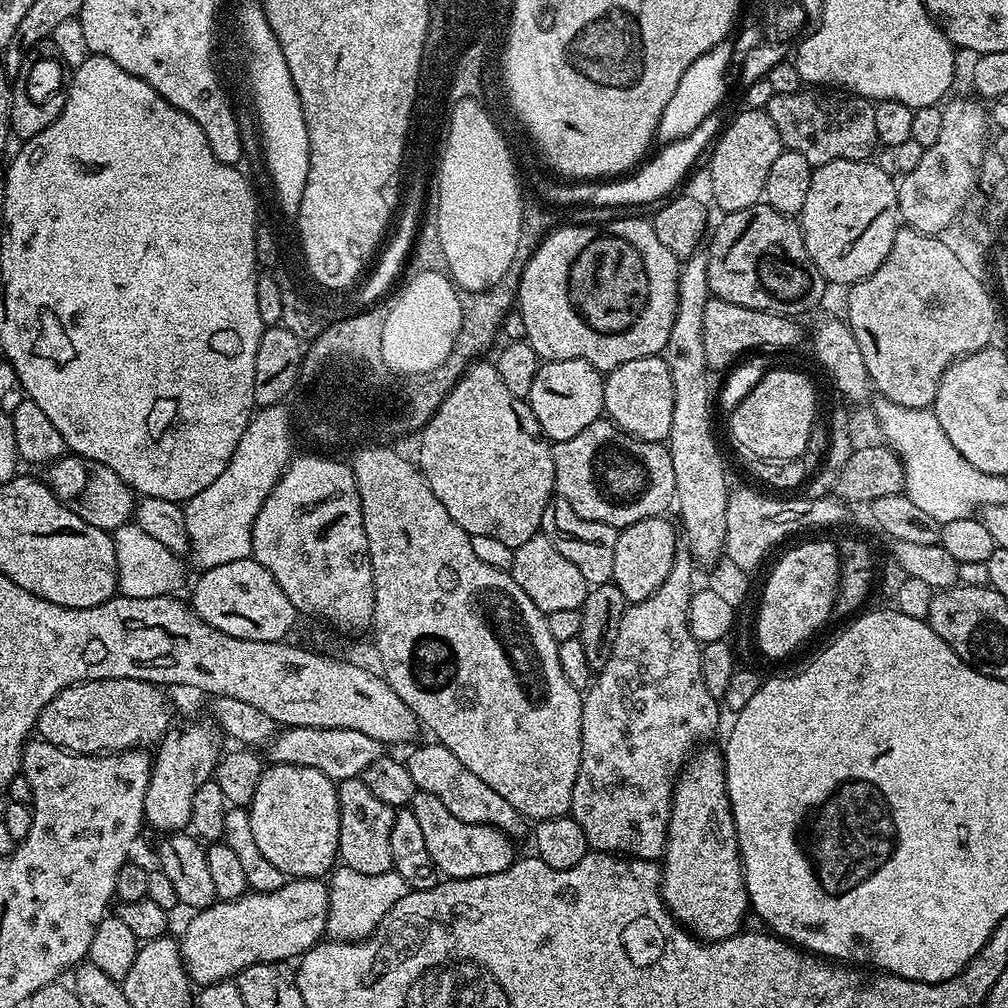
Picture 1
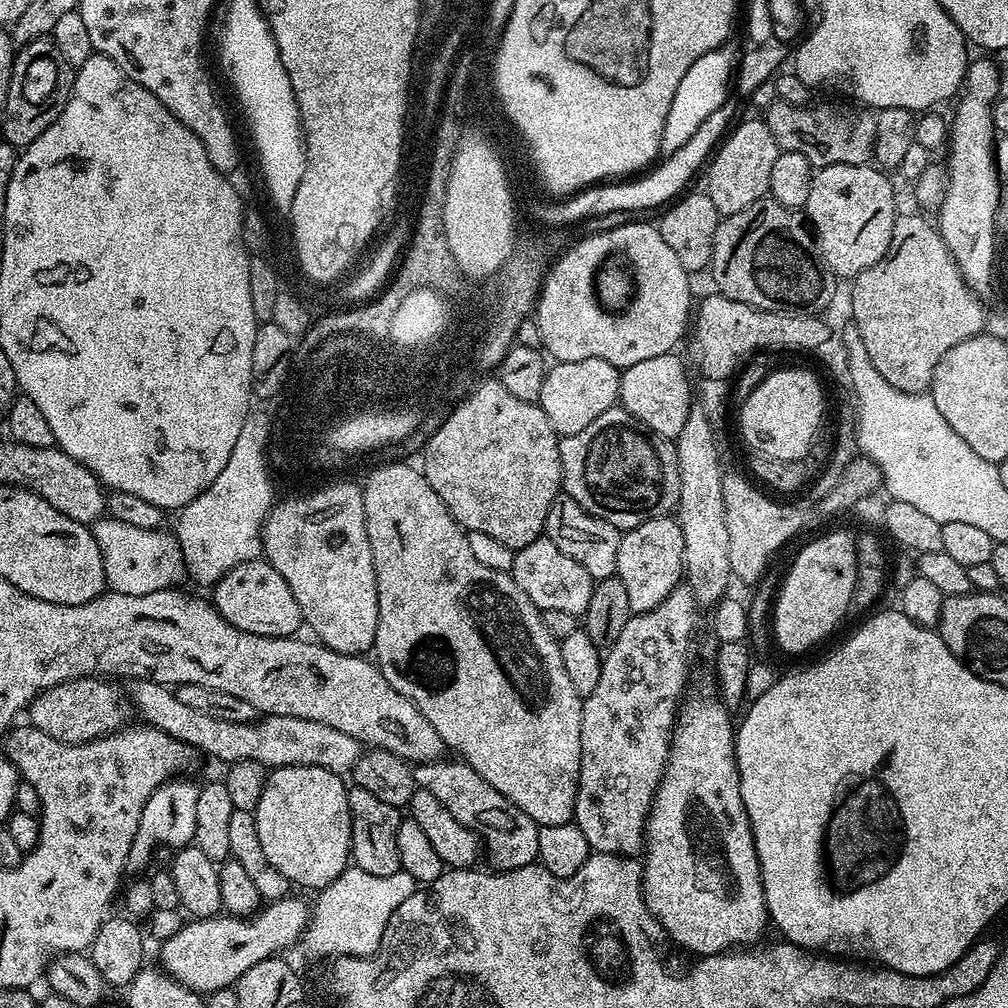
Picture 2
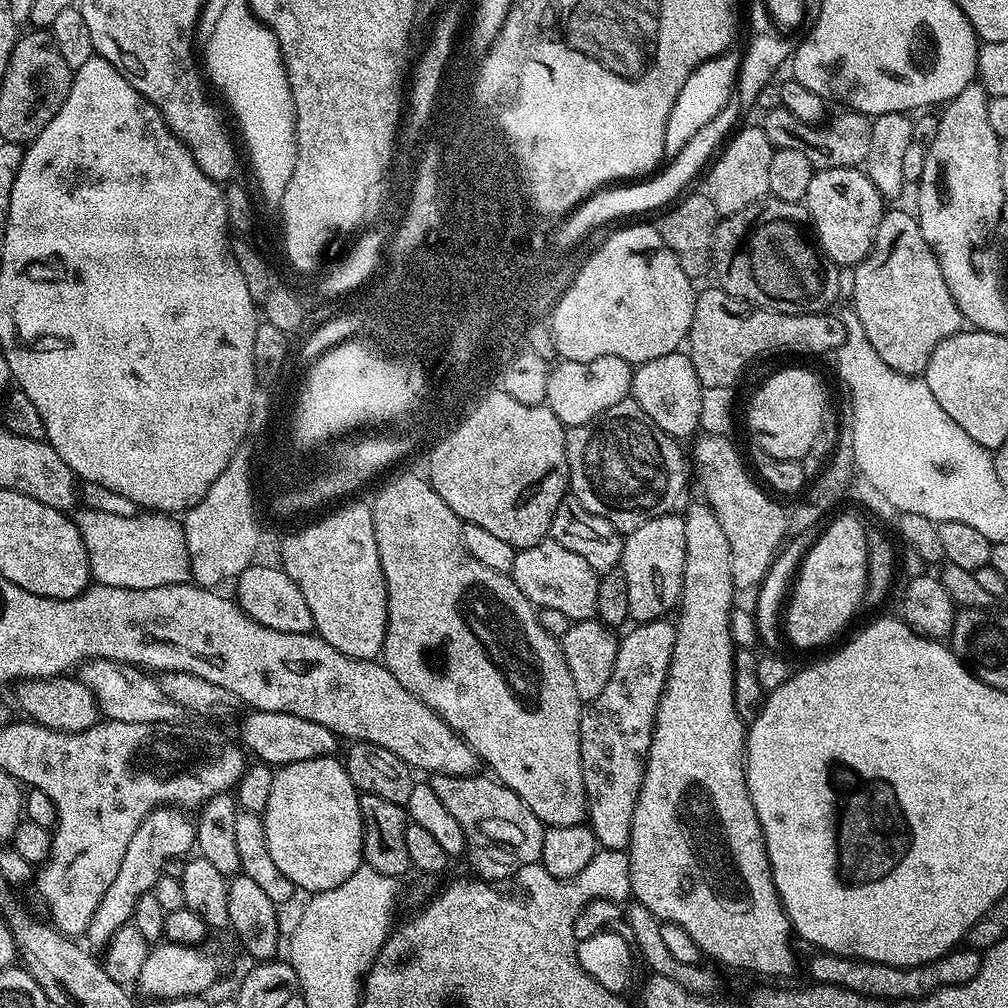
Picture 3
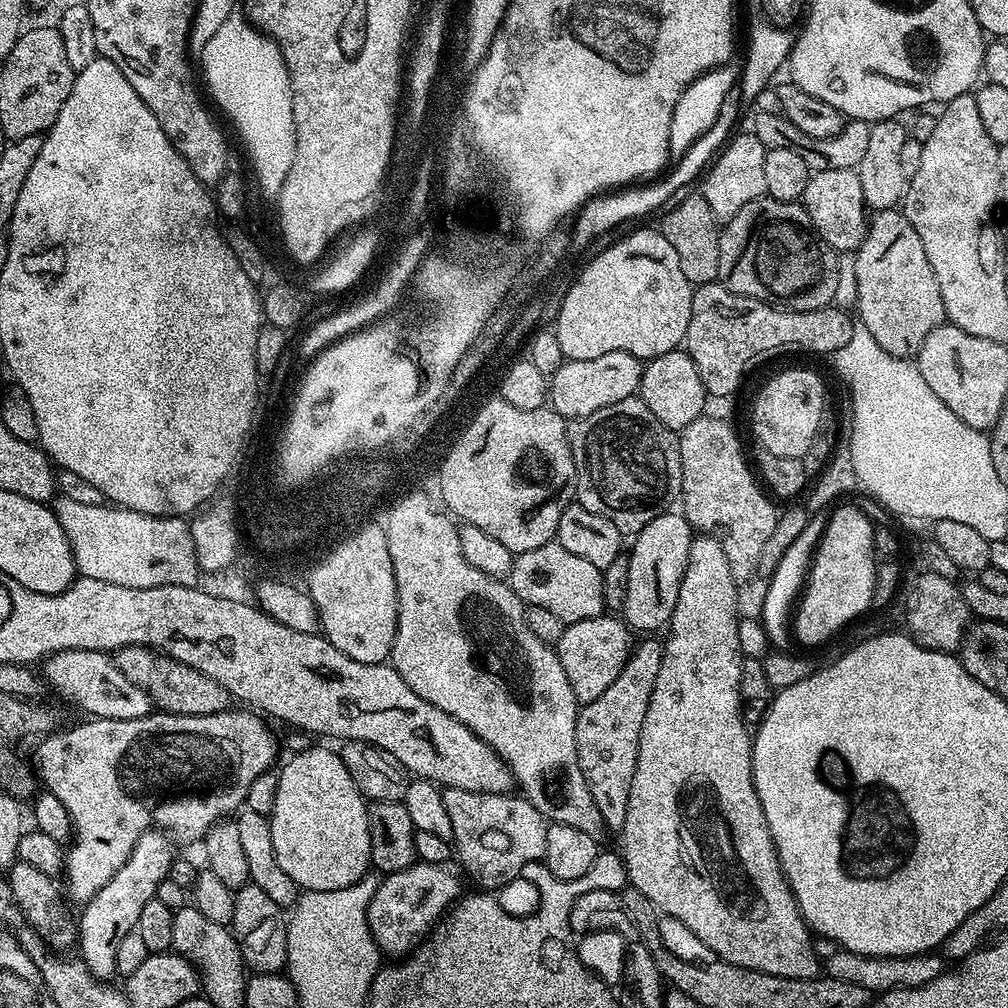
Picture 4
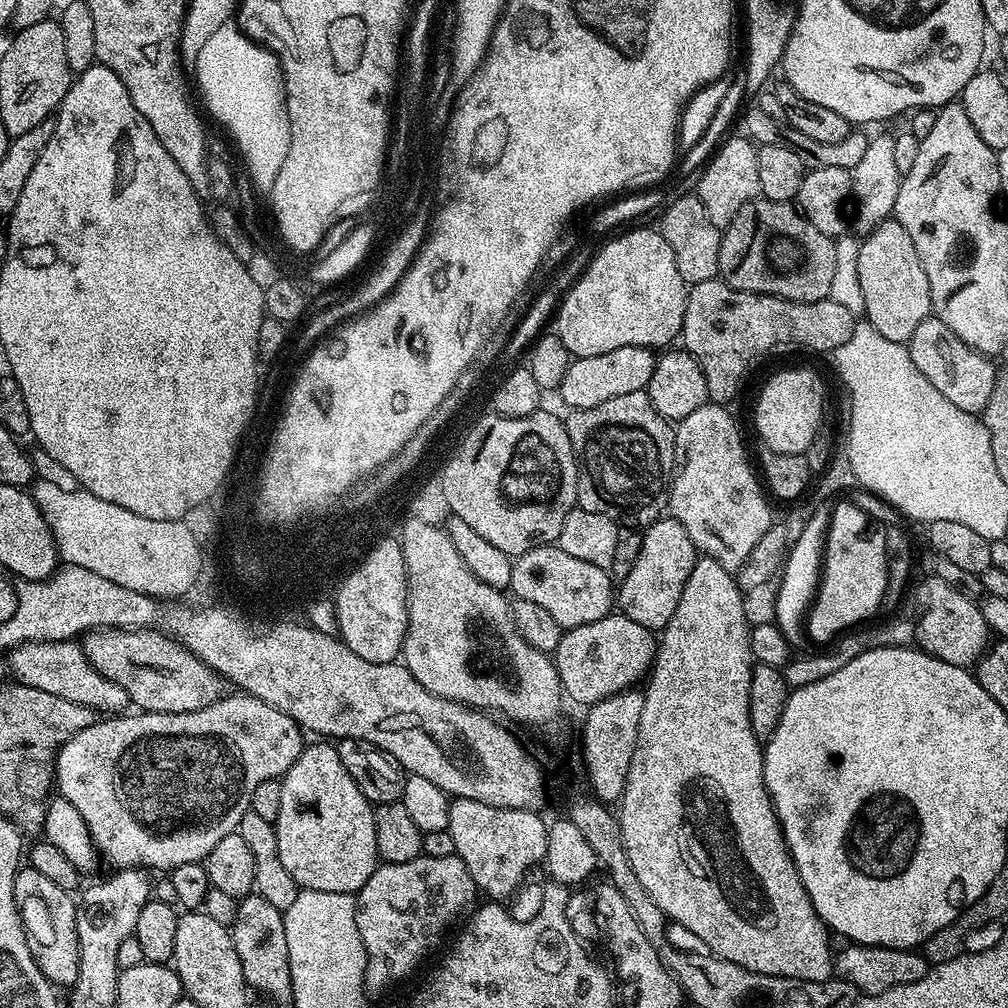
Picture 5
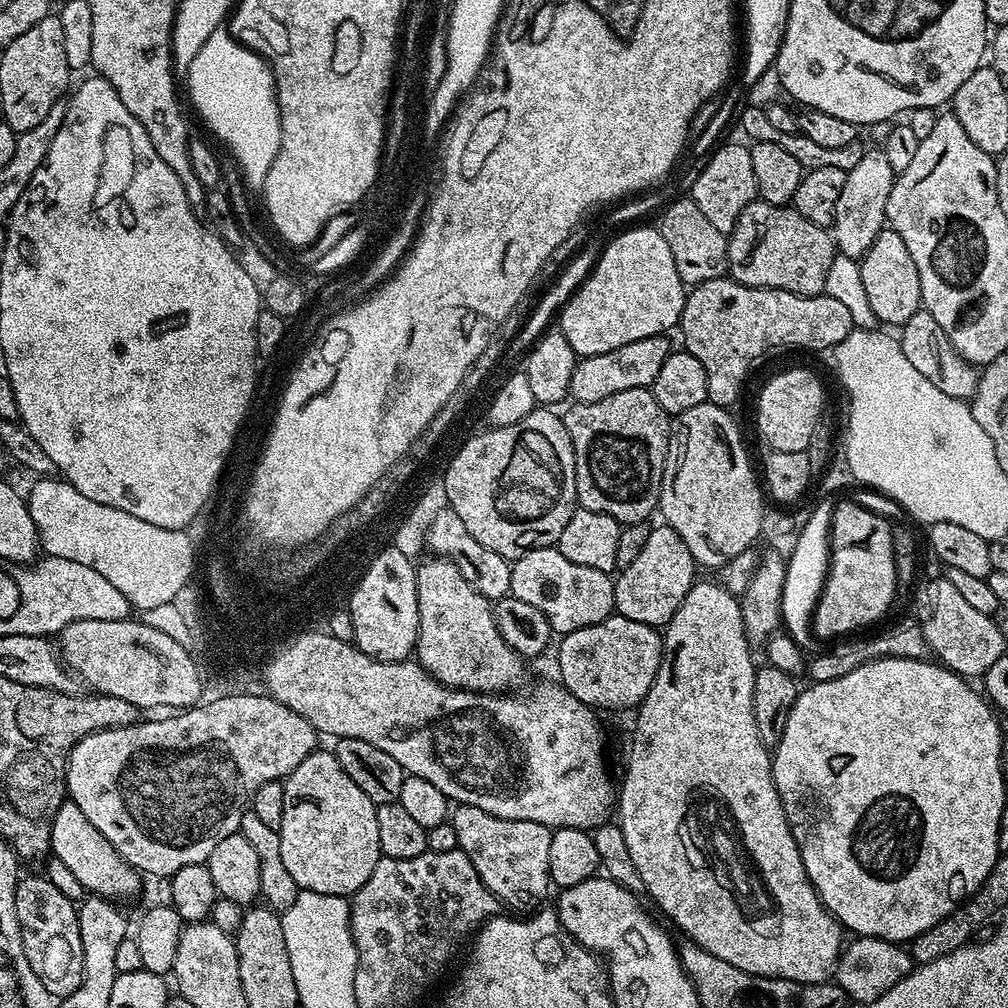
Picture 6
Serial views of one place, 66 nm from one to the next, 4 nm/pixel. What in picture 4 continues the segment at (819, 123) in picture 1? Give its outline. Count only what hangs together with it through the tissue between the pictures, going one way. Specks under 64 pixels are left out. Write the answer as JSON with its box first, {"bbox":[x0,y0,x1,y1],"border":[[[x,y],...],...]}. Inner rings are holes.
{"bbox":[750,112,872,172],"border":[[[756,112],[753,117],[752,128],[750,128],[751,135],[756,136],[758,142],[764,144],[765,149],[794,150],[796,153],[802,154],[802,158],[806,158],[806,166],[812,172],[846,170],[847,168],[859,169],[862,157],[866,155],[870,142],[872,124],[867,120],[848,120],[842,126],[841,133],[835,134],[832,138],[812,138],[798,130],[798,127],[781,114]]]}

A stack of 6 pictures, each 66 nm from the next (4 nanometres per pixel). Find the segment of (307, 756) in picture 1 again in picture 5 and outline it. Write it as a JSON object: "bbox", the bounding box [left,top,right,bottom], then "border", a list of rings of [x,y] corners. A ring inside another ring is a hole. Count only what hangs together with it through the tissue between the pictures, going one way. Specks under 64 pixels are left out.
{"bbox":[7,640,130,714],"border":[[[55,640],[54,642],[28,642],[19,644],[7,653],[8,670],[11,679],[17,684],[25,684],[34,690],[46,690],[46,694],[54,694],[58,698],[66,698],[66,702],[78,702],[78,706],[91,708],[97,714],[120,714],[129,707],[130,701],[126,690],[118,686],[118,682],[110,682],[88,660],[83,647],[76,640]]]}

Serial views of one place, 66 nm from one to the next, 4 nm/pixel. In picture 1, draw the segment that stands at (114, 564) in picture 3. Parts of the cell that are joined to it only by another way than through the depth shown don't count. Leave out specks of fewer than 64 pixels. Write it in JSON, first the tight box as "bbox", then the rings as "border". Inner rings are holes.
{"bbox":[112,522,184,598],"border":[[[133,522],[122,525],[112,533],[116,555],[116,583],[119,595],[130,598],[158,598],[179,593],[184,584],[184,564],[179,555],[150,538]]]}

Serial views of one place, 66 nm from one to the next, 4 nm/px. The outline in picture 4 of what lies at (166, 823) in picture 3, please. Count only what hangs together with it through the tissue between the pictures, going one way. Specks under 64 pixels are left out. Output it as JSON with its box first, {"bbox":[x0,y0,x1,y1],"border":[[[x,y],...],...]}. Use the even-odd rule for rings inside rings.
{"bbox":[78,831,174,982],"border":[[[163,831],[143,832],[122,870],[118,870],[118,874],[114,874],[114,878],[110,878],[110,882],[106,882],[106,886],[102,886],[102,890],[98,890],[98,894],[79,909],[78,956],[94,978],[108,982],[113,979],[111,976],[117,975],[118,945],[126,934],[136,931],[138,917],[142,915],[146,902],[155,900],[158,886],[169,879],[174,859],[171,843],[173,841]]]}

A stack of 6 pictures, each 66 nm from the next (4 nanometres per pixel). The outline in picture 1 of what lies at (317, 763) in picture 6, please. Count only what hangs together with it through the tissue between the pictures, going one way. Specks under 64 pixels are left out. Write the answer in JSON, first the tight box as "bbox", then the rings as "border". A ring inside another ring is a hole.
{"bbox":[248,764,340,878],"border":[[[272,764],[265,767],[262,778],[258,782],[258,790],[254,790],[254,798],[248,808],[248,817],[250,818],[250,830],[254,830],[254,842],[258,842],[258,850],[262,850],[262,854],[266,854],[266,858],[270,858],[270,862],[274,862],[274,866],[278,866],[278,870],[282,870],[285,877],[324,878],[333,871],[340,850],[338,846],[338,798],[336,797],[336,784],[330,778],[326,778],[326,774],[313,768],[293,764]]]}

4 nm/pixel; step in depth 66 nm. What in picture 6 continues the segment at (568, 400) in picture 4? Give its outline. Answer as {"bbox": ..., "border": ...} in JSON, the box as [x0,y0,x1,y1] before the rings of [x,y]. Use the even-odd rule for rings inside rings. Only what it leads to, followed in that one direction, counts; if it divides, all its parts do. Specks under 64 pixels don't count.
{"bbox":[570,334,674,404],"border":[[[664,334],[638,338],[638,342],[626,342],[626,346],[618,346],[618,350],[577,359],[574,378],[570,378],[571,399],[578,404],[589,404],[602,402],[602,398],[610,398],[610,394],[622,390],[651,389],[654,378],[658,378],[658,370],[662,370],[662,362],[674,351],[674,344],[668,339]]]}

